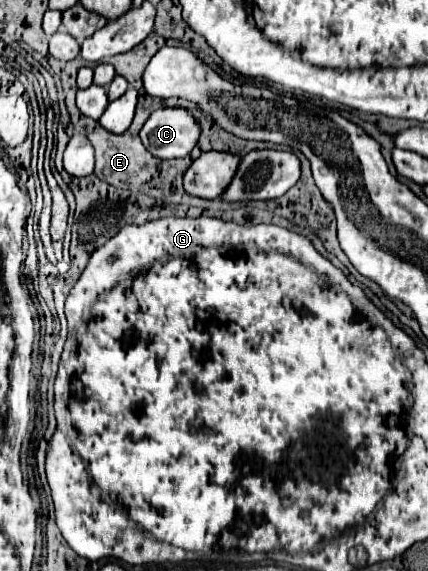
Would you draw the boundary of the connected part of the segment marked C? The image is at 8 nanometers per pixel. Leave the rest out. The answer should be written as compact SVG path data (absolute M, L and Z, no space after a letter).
M159 108L141 130L143 146L157 158L183 158L197 144L201 126L187 108Z

